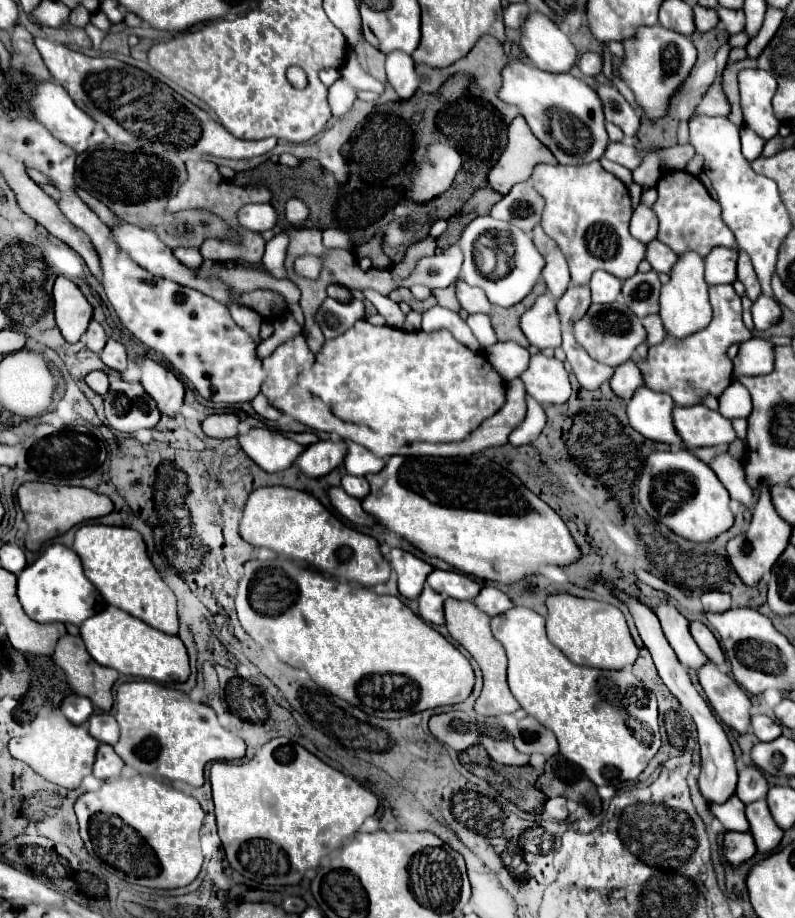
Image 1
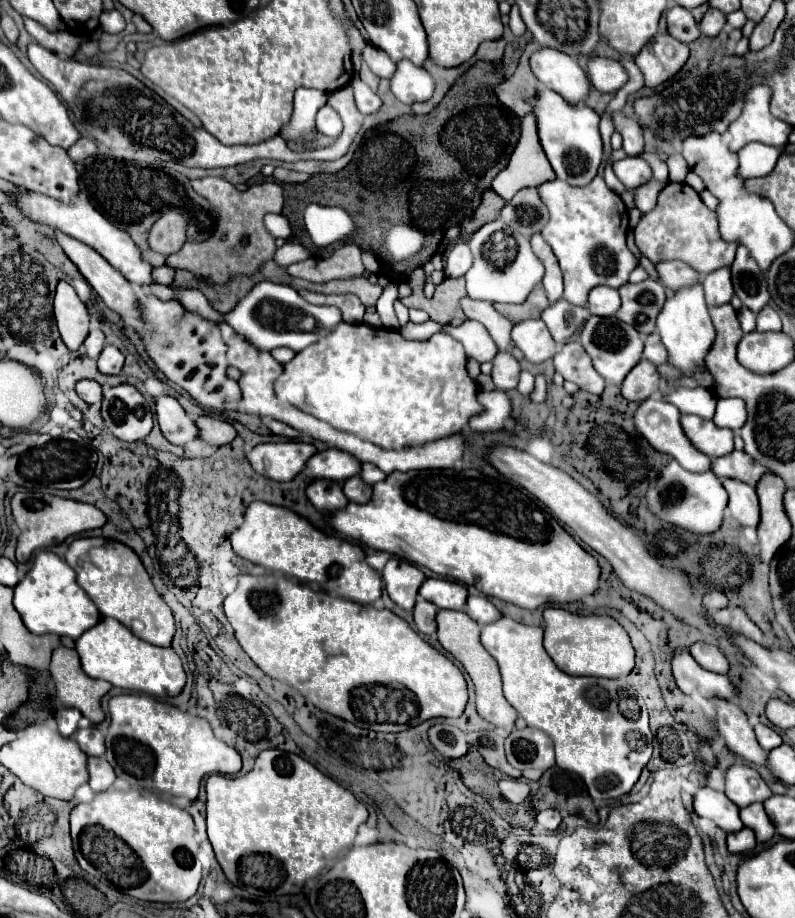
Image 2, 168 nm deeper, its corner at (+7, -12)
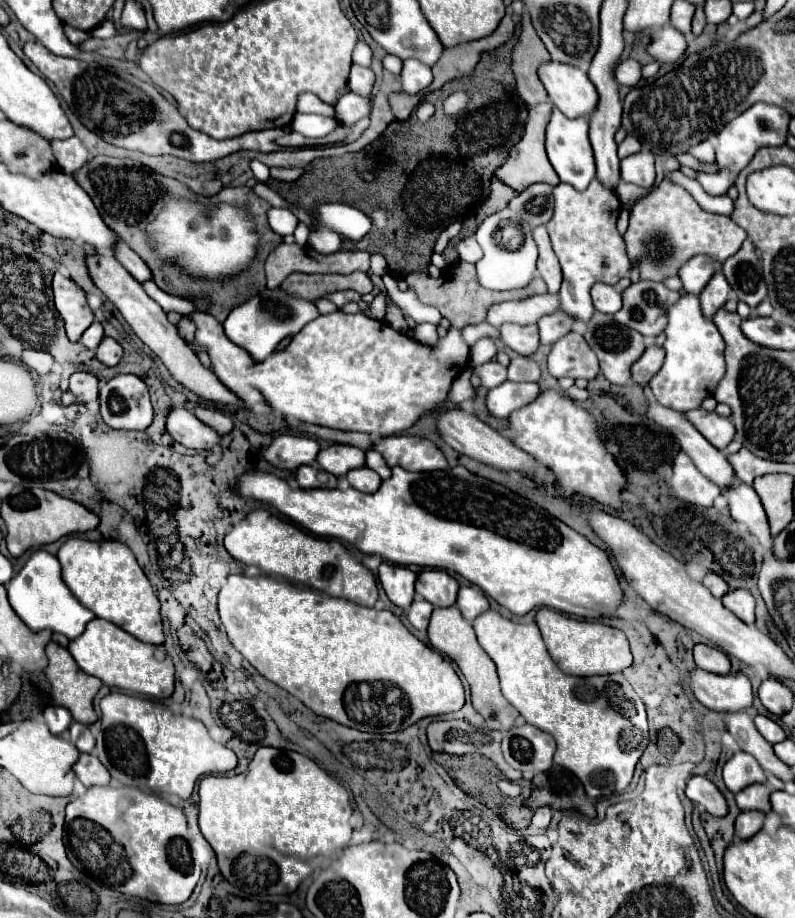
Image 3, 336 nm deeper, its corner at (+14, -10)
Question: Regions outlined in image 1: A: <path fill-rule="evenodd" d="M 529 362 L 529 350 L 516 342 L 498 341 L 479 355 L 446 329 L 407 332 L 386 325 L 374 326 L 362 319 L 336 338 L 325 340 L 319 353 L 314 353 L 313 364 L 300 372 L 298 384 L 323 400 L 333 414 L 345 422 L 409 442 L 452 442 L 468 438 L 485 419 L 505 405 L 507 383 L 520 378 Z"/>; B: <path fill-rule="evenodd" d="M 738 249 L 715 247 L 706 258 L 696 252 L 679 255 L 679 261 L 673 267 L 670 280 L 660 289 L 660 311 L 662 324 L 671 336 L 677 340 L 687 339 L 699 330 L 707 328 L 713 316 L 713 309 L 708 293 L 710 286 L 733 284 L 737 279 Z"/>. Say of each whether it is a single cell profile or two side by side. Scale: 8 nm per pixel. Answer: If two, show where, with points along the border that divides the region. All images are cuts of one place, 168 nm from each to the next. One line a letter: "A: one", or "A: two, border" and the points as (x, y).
A: two, border (482, 355), (494, 369), (506, 384)
B: two, border (704, 259), (703, 277), (709, 286)

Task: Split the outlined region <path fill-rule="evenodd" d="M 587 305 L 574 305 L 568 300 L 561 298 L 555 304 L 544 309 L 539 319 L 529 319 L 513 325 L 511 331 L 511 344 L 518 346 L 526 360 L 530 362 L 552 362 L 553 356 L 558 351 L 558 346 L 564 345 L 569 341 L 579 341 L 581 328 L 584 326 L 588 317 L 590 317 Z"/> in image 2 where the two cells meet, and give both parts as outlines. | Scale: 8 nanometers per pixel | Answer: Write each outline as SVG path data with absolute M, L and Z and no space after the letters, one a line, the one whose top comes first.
M561 298L544 309L540 318L546 323L556 345L561 346L569 341L579 341L581 328L590 316L587 305L574 305Z
M541 318L529 319L513 325L511 331L511 344L518 346L526 360L530 362L552 362L553 356L558 351L556 341L552 339L552 335Z

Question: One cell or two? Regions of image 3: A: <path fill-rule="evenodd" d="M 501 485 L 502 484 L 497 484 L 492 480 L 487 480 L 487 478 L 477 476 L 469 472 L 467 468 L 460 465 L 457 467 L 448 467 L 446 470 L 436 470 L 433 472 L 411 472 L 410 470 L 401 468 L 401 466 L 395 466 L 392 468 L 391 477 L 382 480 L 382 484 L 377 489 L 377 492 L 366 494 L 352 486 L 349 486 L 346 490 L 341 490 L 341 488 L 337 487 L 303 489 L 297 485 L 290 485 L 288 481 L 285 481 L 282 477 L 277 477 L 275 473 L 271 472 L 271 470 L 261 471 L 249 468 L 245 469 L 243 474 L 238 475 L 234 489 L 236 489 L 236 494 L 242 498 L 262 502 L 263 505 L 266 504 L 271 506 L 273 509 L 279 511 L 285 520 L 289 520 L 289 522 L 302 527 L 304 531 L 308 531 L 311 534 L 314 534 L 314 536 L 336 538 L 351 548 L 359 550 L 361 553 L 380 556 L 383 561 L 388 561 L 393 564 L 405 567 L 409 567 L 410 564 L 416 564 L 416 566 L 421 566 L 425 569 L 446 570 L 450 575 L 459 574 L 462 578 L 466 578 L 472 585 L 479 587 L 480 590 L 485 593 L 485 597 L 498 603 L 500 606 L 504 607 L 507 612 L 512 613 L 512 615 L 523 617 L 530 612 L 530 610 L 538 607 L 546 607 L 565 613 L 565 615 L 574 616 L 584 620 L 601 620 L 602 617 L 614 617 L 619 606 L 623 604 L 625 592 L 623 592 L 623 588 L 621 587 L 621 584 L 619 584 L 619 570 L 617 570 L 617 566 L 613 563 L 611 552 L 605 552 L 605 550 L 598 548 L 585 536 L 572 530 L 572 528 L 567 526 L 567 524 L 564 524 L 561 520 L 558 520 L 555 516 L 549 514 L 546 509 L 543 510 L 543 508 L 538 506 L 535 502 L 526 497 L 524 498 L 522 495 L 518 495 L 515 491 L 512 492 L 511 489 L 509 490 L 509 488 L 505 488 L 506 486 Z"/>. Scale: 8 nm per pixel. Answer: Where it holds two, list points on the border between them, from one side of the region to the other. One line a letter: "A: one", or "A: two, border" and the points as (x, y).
A: one

